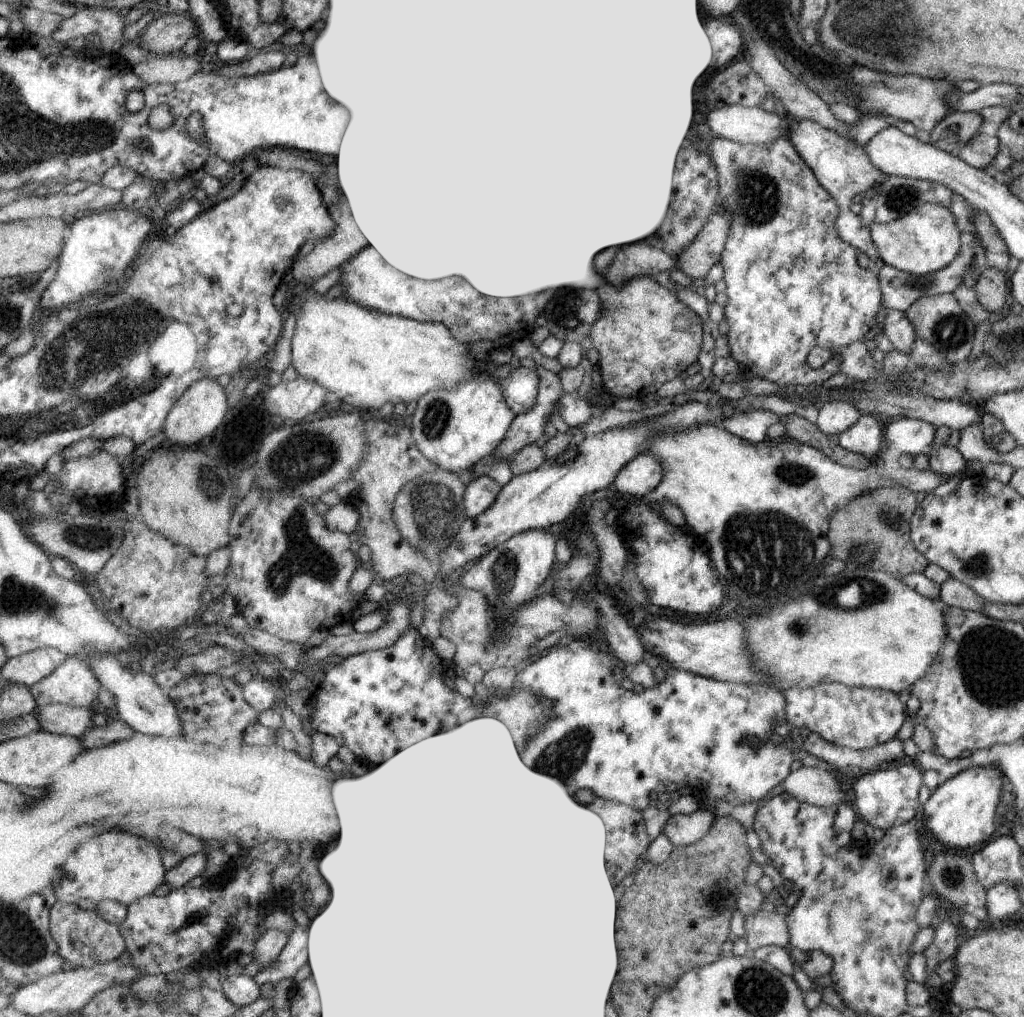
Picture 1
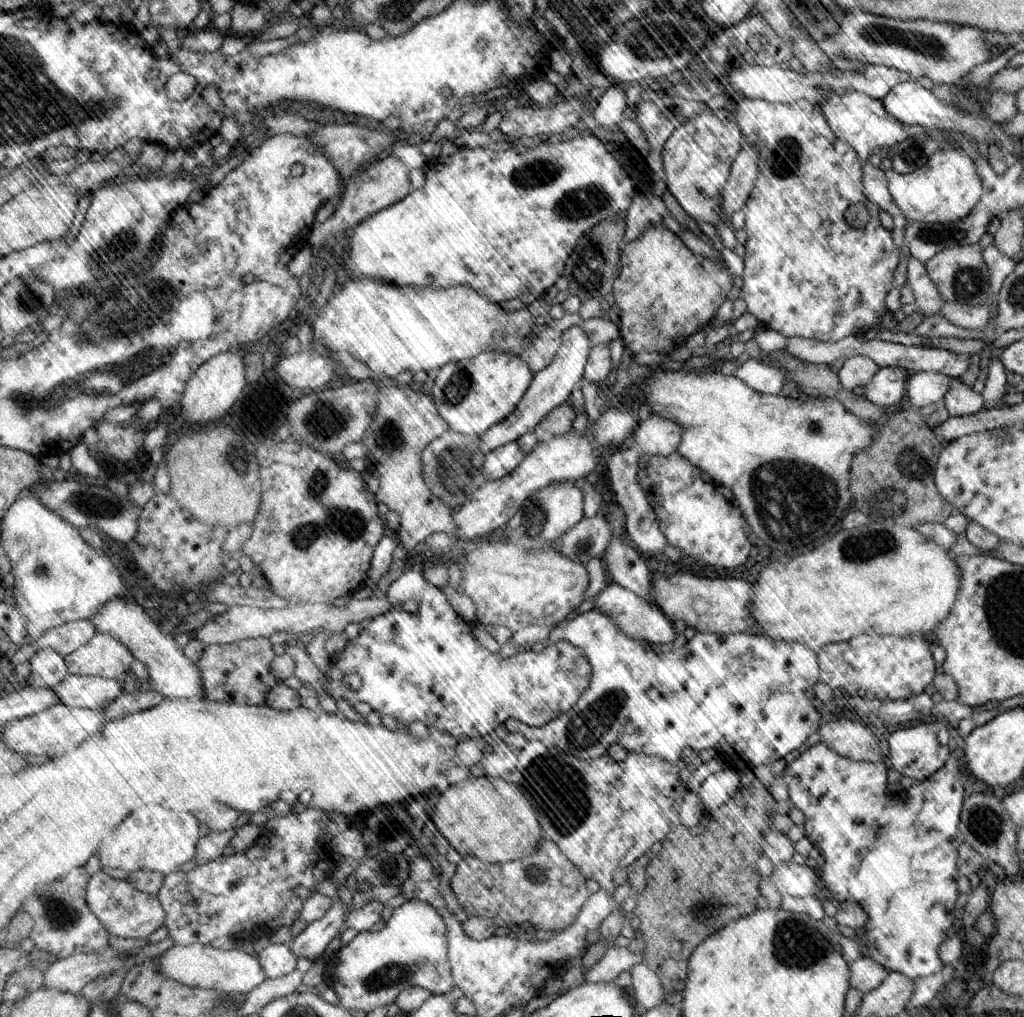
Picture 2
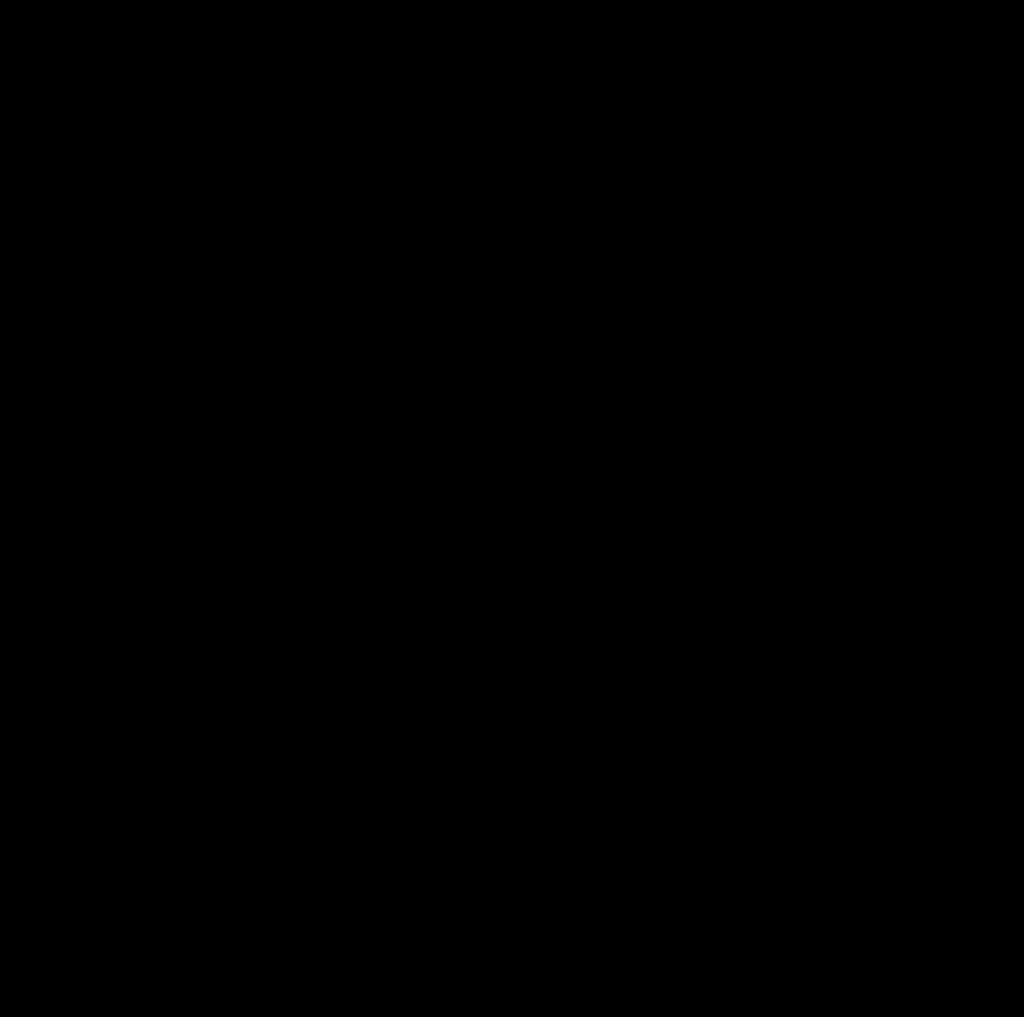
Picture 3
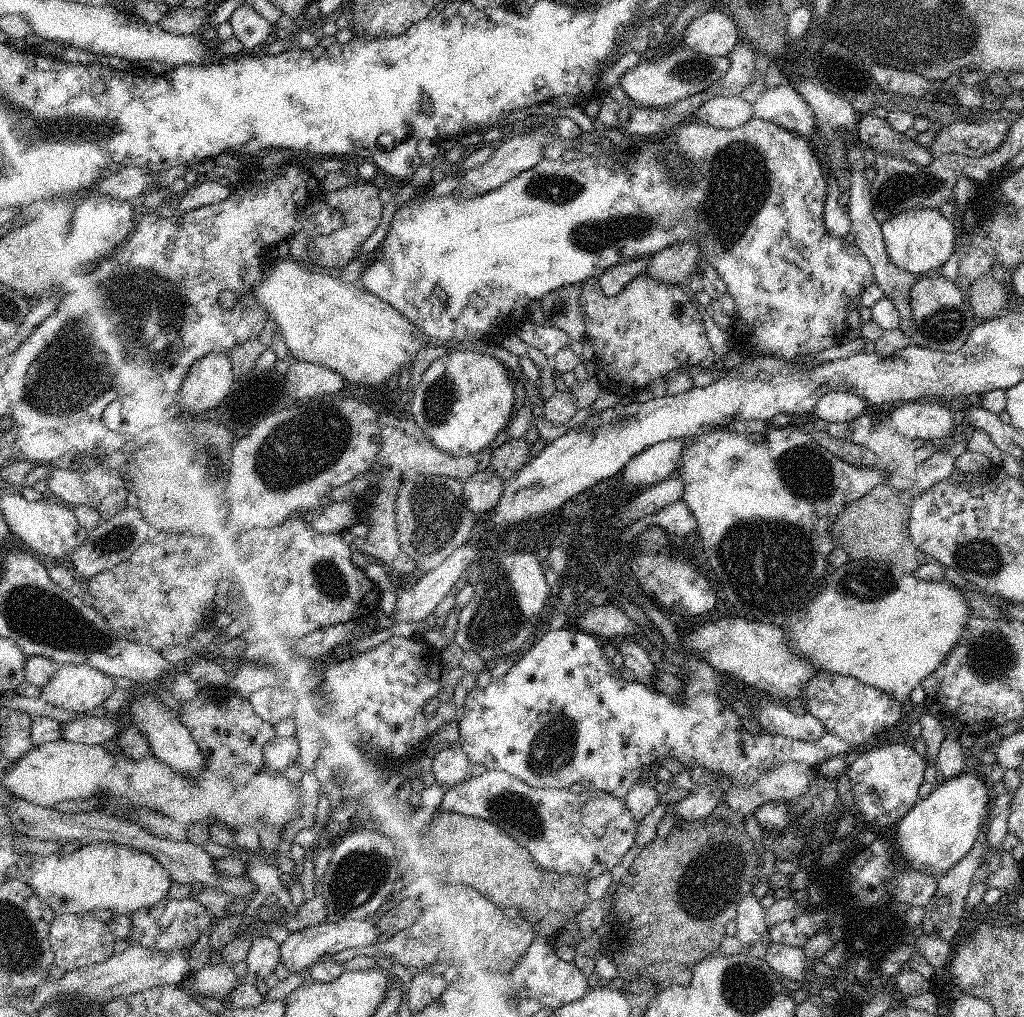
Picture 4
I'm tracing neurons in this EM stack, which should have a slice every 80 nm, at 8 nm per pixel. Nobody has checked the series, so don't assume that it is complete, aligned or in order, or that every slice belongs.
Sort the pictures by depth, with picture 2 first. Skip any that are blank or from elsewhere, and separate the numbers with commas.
2, 1, 4

